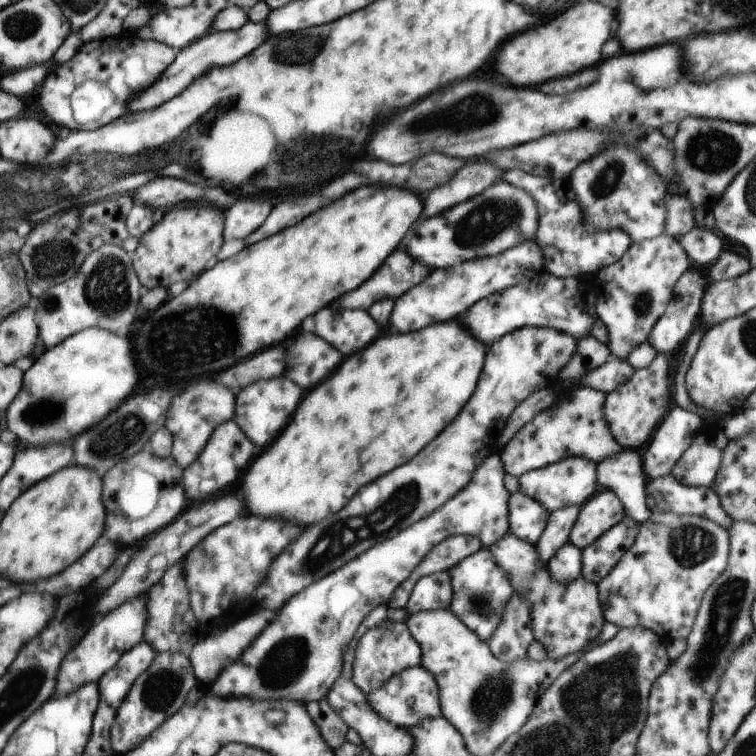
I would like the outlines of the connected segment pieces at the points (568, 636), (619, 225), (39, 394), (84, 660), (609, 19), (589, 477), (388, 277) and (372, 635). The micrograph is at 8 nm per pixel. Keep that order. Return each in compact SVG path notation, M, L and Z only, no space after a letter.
M506 533L498 542L489 546L489 549L497 565L507 574L513 589L527 604L533 636L545 648L548 659L563 659L568 655L582 653L591 643L602 640L606 620L603 617L597 585L586 580L582 574L570 582L557 581L551 575L547 564L539 557L537 546L523 541L512 533Z
M610 148L608 152L602 152L600 156L582 162L572 176L570 176L572 190L576 194L578 206L582 210L582 224L594 232L604 232L604 230L620 229L629 237L631 242L640 242L641 240L651 239L663 234L665 225L665 194L667 193L666 181L663 181L653 170L643 161L634 150L626 148Z
M84 329L60 345L44 350L33 362L33 366L24 372L22 394L17 394L18 402L10 406L10 432L16 434L16 442L28 446L72 442L76 434L92 429L116 410L118 405L128 400L136 382L138 374L134 370L134 356L130 354L130 342L106 329Z
M134 598L130 602L126 602L124 606L120 606L118 610L112 610L110 614L106 614L104 618L98 618L98 624L94 624L82 638L82 642L78 642L78 646L74 646L74 650L70 650L70 654L66 654L66 662L62 662L62 674L58 674L58 694L70 694L74 692L74 688L88 684L88 682L98 682L106 672L114 669L116 662L120 660L120 656L130 650L132 646L136 646L142 636L144 636L144 626L146 626L146 612L144 612L144 598Z
M598 2L574 4L562 14L558 14L554 20L546 22L544 28L536 26L534 30L526 30L510 38L506 44L502 44L494 60L494 70L510 86L516 88L540 86L548 80L554 80L556 76L558 78L570 76L578 70L598 64L600 50L604 42L612 36L612 26L614 26L612 8L606 8Z
M568 457L548 466L525 472L519 477L519 490L542 503L550 513L570 505L582 506L596 490L596 464L584 457Z
M394 252L360 288L344 294L340 298L340 306L368 310L368 306L382 298L394 300L402 296L406 290L420 284L428 276L428 272L432 271L426 265L422 266L410 254Z
M386 618L360 638L356 648L356 660L353 662L353 681L367 695L378 690L390 677L404 669L420 667L421 660L421 646L410 632L406 621Z

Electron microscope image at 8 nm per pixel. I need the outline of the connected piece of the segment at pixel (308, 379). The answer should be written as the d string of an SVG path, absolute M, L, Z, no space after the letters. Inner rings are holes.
M300 334L288 348L284 376L304 390L314 388L340 366L342 354L314 334ZM308 372L308 374L304 374ZM330 372L330 374L328 374Z

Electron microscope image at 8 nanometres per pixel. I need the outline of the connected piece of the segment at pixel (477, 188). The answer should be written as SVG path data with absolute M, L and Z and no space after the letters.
M470 161L464 168L456 171L446 184L428 193L423 202L422 215L435 217L469 198L482 194L491 184L500 180L503 172L493 163Z

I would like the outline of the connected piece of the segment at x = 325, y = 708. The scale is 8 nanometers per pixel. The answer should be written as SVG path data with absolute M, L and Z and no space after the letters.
M326 698L306 703L305 707L331 749L335 751L340 748L347 740L349 726L346 721L330 706Z

